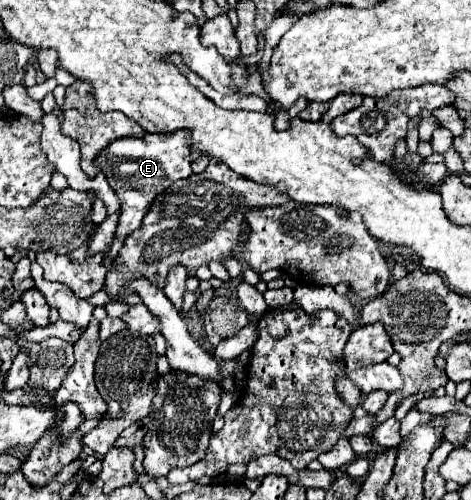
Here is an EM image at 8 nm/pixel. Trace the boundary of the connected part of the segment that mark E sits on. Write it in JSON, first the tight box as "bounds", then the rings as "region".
{"bounds":[98,131,192,267],"region":[[[174,131],[174,135],[154,135],[146,133],[144,137],[124,137],[112,141],[100,155],[98,165],[102,173],[108,177],[110,187],[120,197],[120,223],[116,229],[116,239],[110,247],[108,257],[102,259],[104,267],[112,265],[112,255],[116,255],[126,241],[126,237],[140,227],[142,217],[146,215],[150,203],[158,193],[168,189],[174,181],[192,175],[192,151],[190,151],[190,131]]]}

